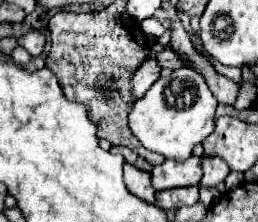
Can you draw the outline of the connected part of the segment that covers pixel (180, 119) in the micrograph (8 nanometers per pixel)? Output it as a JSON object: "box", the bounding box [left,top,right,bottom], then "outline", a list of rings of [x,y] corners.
{"box":[128,67,218,161],"outline":[[[184,67],[170,75],[170,79],[160,77],[142,99],[138,99],[128,115],[130,129],[138,141],[156,153],[162,153],[168,159],[184,161],[192,155],[194,145],[202,143],[212,131],[216,121],[218,101],[208,89],[204,77],[192,69]]]}

